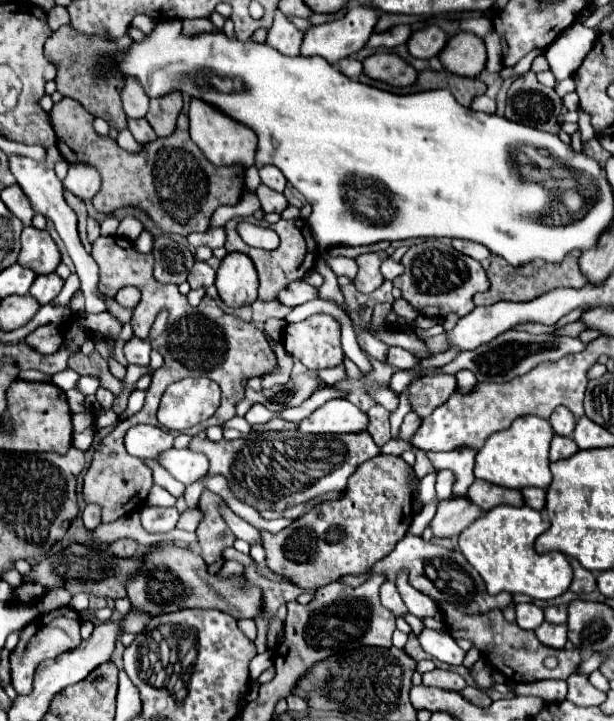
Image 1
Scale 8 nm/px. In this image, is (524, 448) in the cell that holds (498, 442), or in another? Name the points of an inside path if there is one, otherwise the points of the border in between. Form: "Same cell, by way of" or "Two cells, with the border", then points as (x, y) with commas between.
Same cell, by way of (511, 447)

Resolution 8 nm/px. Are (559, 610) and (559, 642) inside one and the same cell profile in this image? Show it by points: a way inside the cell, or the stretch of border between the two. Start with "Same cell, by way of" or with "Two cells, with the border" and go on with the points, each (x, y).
Two cells, with the border (544, 621), (548, 621), (553, 625), (566, 624)

